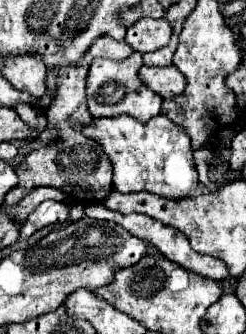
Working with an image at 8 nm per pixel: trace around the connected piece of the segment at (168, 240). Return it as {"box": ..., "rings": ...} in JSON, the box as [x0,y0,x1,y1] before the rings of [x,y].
{"box":[84,204,230,280],"rings":[[[90,204],[90,206],[84,208],[84,214],[90,216],[90,218],[96,218],[96,220],[110,220],[110,222],[120,224],[120,226],[126,228],[130,234],[136,234],[138,238],[148,240],[148,242],[150,242],[152,246],[156,246],[168,260],[180,264],[182,268],[186,268],[186,270],[190,270],[190,272],[198,272],[198,274],[202,274],[202,276],[206,276],[206,278],[212,278],[212,280],[224,280],[224,278],[230,276],[230,272],[226,270],[226,264],[224,264],[224,262],[218,262],[218,258],[210,258],[210,256],[204,256],[204,254],[194,252],[192,246],[190,246],[190,242],[188,242],[188,238],[186,238],[182,232],[178,232],[178,230],[174,230],[174,228],[170,228],[170,226],[166,226],[166,224],[154,220],[154,218],[148,218],[146,214],[118,214],[118,212],[114,212],[114,210],[108,210],[104,204],[98,204],[98,206]]]}

